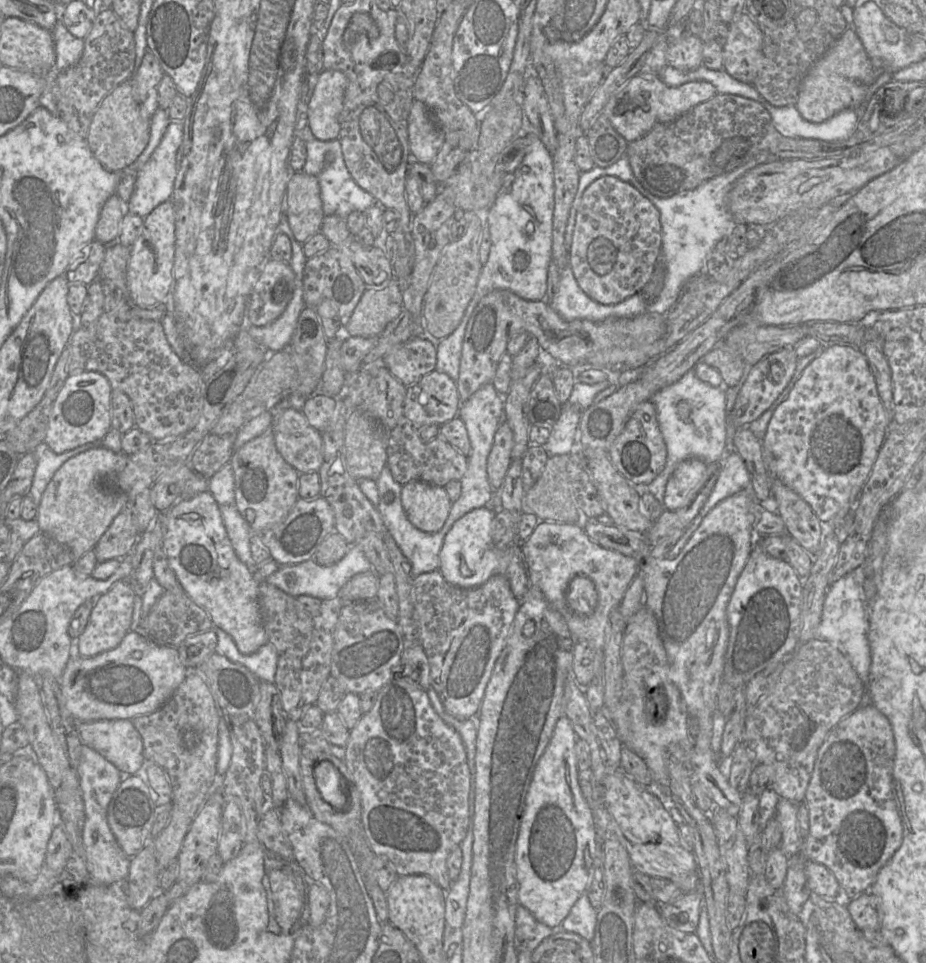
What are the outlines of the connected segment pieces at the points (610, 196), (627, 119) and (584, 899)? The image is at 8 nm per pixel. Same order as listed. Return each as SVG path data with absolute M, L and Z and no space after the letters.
M602 176L584 191L576 214L569 265L579 287L601 304L616 304L642 291L661 254L658 209L629 183Z
M636 75L610 97L602 113L609 119L613 128L630 143L650 132L658 124L675 121L716 94L718 92L715 87L707 81L691 81L671 87L658 76Z
M583 893L575 902L560 929L578 934L591 942L595 935L597 910L591 905L588 895Z

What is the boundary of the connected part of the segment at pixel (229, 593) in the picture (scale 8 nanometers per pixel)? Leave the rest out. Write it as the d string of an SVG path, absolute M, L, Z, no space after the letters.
M207 490L207 491L198 493L198 494L196 494L196 495L190 497L190 498L181 498L168 511L158 511L158 512L166 512L166 531L165 531L165 534L164 534L164 537L163 537L163 548L164 548L164 552L166 554L168 563L169 563L171 569L173 570L173 572L175 573L175 576L178 579L179 583L181 584L183 590L193 600L193 602L195 602L198 606L200 606L201 608L203 608L206 611L206 613L209 616L210 620L212 621L214 627L222 629L223 631L225 631L227 634L229 634L232 637L232 639L234 640L238 650L242 654L250 655L250 654L256 652L261 646L263 646L264 644L266 644L268 642L267 635L266 635L266 632L265 632L265 629L264 629L264 626L263 626L263 617L262 617L262 611L261 611L260 602L259 602L259 583L254 579L254 577L253 577L251 571L249 570L249 568L242 561L240 561L239 558L237 557L237 555L236 555L236 553L235 553L235 551L232 547L231 541L228 537L228 534L226 532L224 522L223 522L223 519L222 519L222 514L221 514L221 511L220 511L220 508L219 508L219 504L216 502L216 500L212 496L212 494Z

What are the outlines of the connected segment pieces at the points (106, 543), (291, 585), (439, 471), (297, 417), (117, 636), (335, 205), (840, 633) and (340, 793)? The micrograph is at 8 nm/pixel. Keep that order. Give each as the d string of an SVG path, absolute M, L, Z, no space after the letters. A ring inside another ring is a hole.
M125 507L114 518L94 547L97 562L122 559L129 555L138 541L140 533L134 524L130 510Z
M351 545L345 556L333 565L322 566L311 558L301 563L280 566L265 581L294 597L309 595L320 600L327 600L338 597L338 592L351 577L370 570L373 570L373 566L366 558L361 547L359 545Z
M402 417L388 432L386 465L395 481L401 485L411 481L423 481L444 487L450 481L462 479L467 470L468 458L440 435L429 442L423 442L418 435L418 430L406 417Z
M286 405L282 410L277 410L271 429L276 448L289 465L300 474L319 470L323 461L322 436L308 423L299 405Z
M128 580L116 582L107 592L96 598L87 625L79 636L79 654L91 658L117 647L130 631L135 593Z
M309 125L305 126L301 131L296 131L296 136L300 137L306 144L307 158L302 171L317 176L325 216L339 215L347 218L352 211L365 212L370 206L378 203L375 197L361 188L351 176L344 161L340 139L329 141L318 140L313 135ZM328 151L333 152L335 155L334 161L331 163L325 161L325 154Z
M859 566L828 587L815 639L828 641L846 656L867 692L871 669L871 648L868 639L868 608L863 598L863 583L864 572Z
M331 756L329 759L334 766L329 762L320 762L316 765L315 784L323 800L335 809L335 812L342 813L347 809L353 777L344 761Z

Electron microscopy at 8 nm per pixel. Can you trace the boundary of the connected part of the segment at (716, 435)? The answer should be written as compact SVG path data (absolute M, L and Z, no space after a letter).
M693 371L684 374L675 383L659 390L649 400L657 413L667 457L664 469L645 489L663 506L666 484L676 466L684 460L696 458L708 464L717 464L727 453L725 387L713 387L700 381Z

